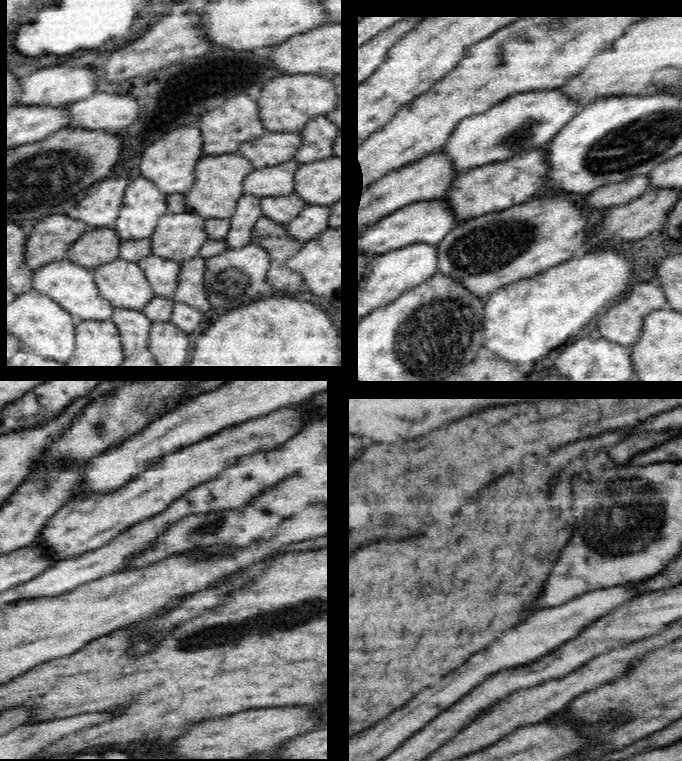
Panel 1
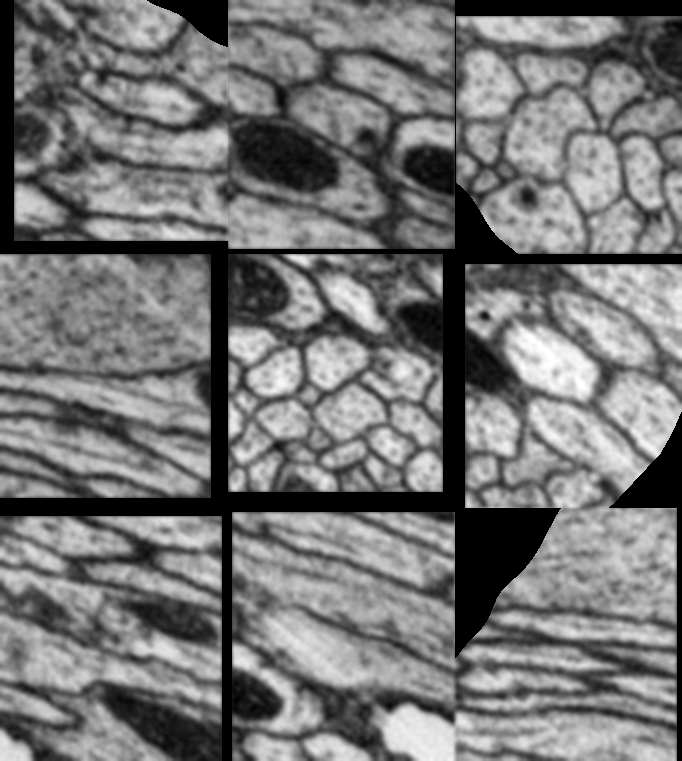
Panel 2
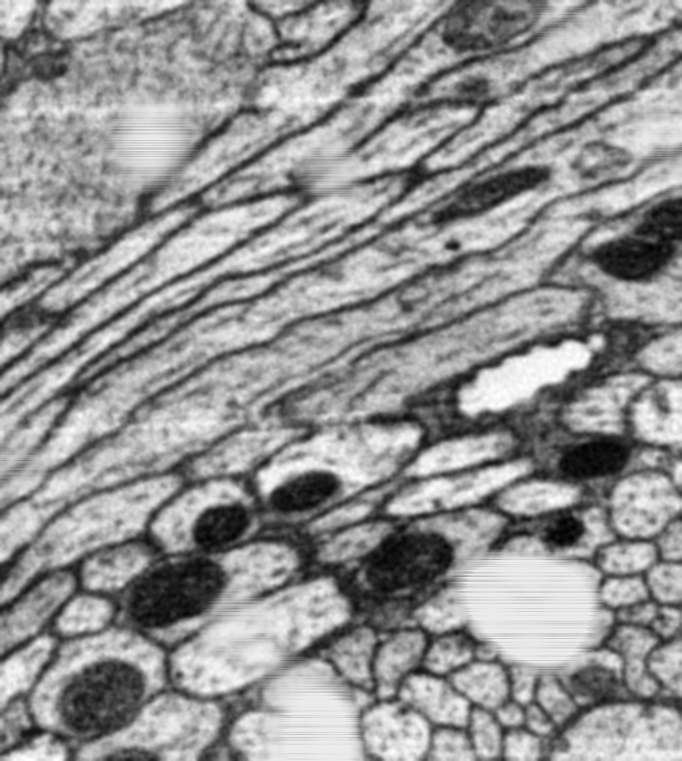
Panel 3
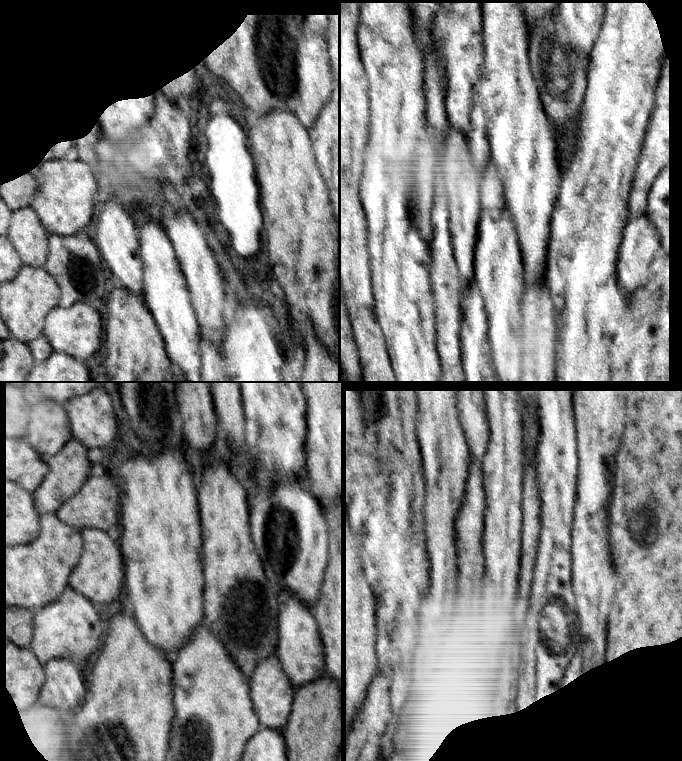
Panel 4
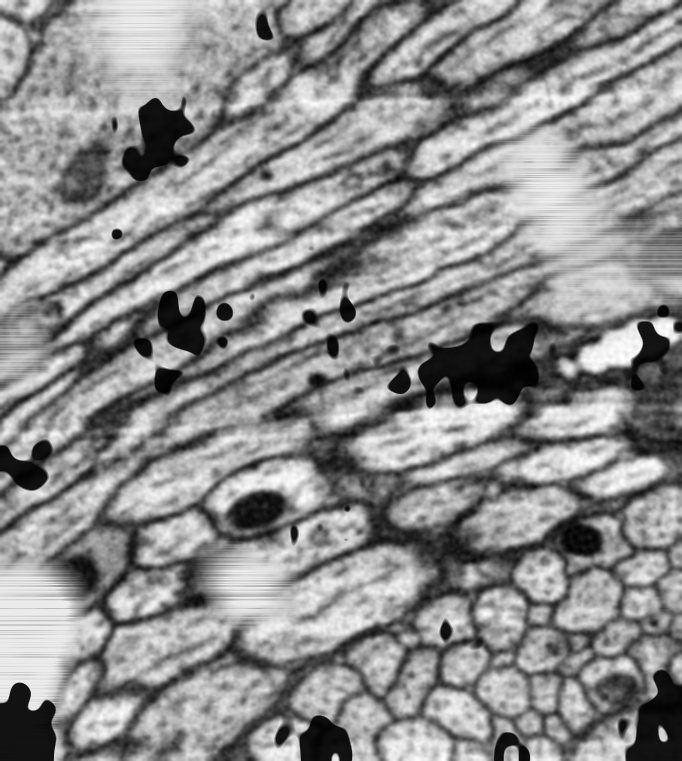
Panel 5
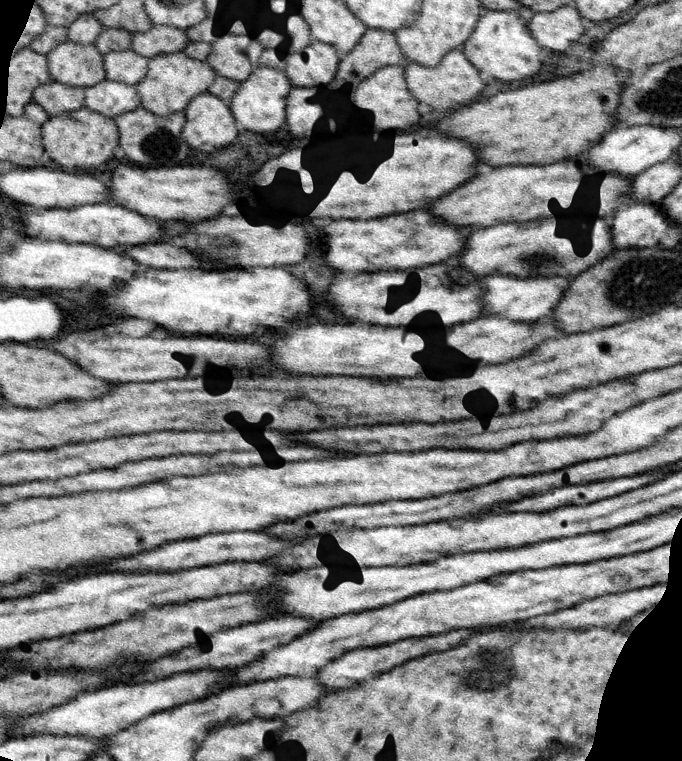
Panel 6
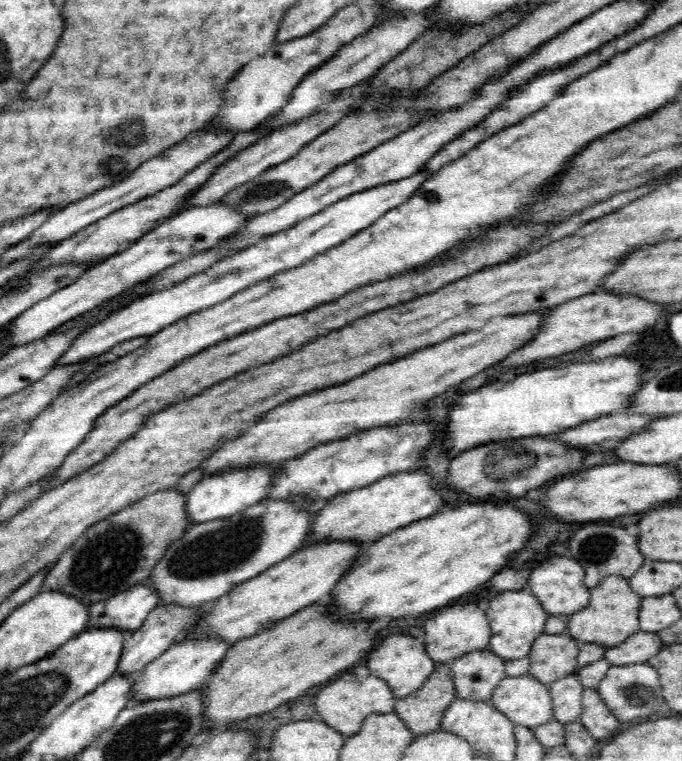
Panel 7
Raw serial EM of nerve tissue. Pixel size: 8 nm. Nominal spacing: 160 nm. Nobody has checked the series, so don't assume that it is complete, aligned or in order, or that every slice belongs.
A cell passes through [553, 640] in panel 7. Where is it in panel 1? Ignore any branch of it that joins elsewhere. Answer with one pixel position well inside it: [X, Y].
[178, 236]

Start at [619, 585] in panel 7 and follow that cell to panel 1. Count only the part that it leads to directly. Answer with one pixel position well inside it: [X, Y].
[218, 179]

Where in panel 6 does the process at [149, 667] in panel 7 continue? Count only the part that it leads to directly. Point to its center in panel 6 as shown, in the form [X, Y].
[627, 149]

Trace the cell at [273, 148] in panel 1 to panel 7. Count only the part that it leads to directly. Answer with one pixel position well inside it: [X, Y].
[656, 578]

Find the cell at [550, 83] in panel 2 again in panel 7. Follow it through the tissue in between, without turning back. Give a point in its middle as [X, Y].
[345, 704]

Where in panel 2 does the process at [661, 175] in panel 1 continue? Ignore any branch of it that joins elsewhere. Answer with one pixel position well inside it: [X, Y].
[283, 756]

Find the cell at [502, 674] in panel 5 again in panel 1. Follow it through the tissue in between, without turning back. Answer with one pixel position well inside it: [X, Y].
[121, 282]

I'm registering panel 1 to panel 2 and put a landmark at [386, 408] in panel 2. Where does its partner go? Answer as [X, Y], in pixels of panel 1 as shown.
[251, 163]

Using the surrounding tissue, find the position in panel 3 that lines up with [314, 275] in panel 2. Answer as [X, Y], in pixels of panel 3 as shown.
[442, 511]

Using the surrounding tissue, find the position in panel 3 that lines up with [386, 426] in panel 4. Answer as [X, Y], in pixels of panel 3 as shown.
[289, 364]

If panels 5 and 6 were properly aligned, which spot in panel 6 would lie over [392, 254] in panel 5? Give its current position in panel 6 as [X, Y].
[252, 483]

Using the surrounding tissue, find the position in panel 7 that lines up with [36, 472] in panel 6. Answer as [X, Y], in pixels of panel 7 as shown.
[600, 195]

